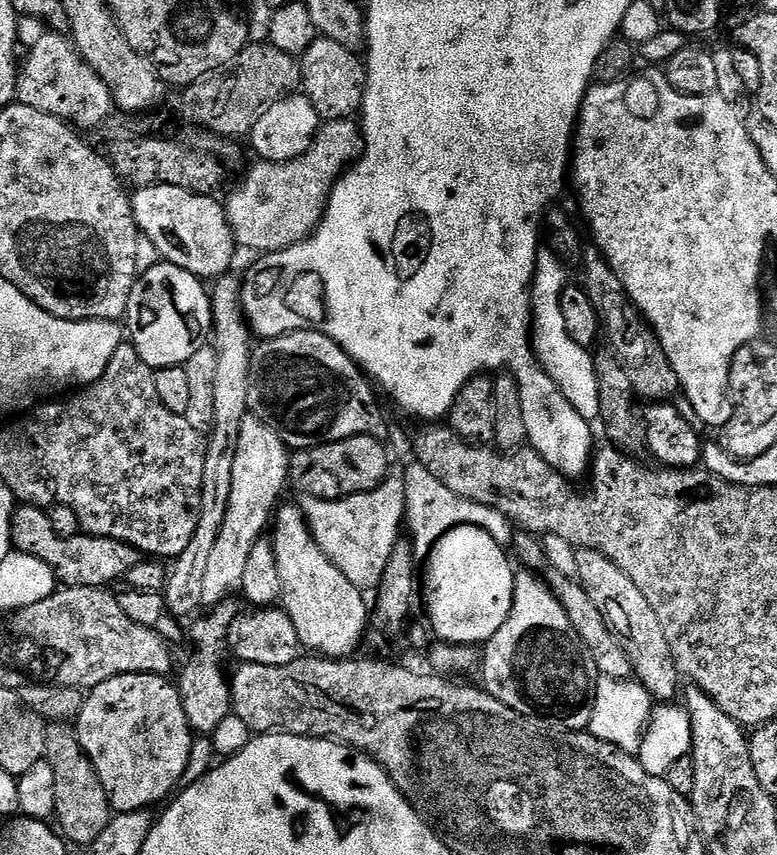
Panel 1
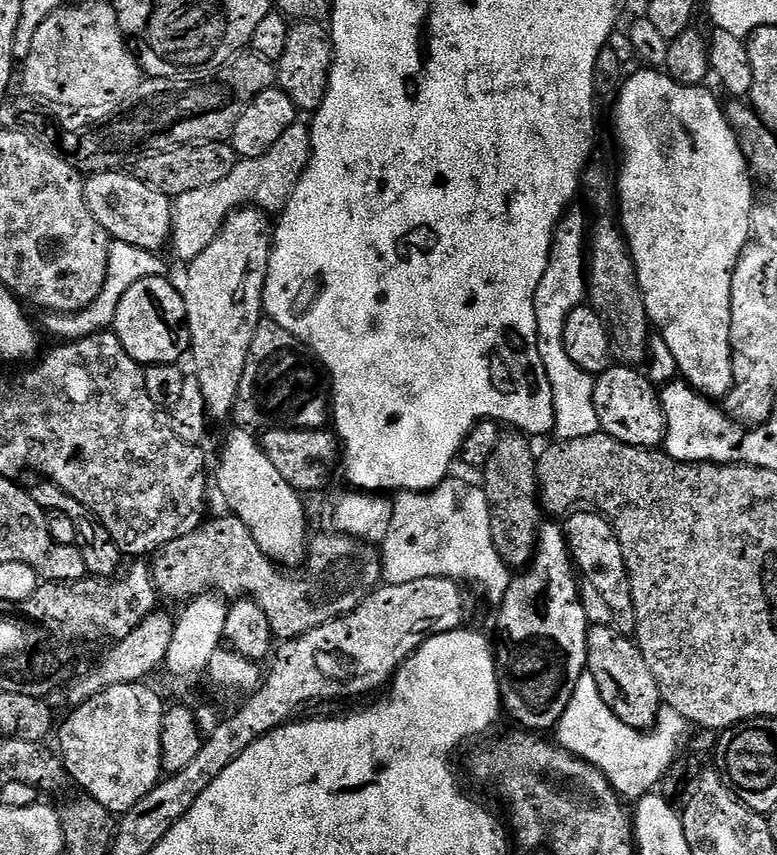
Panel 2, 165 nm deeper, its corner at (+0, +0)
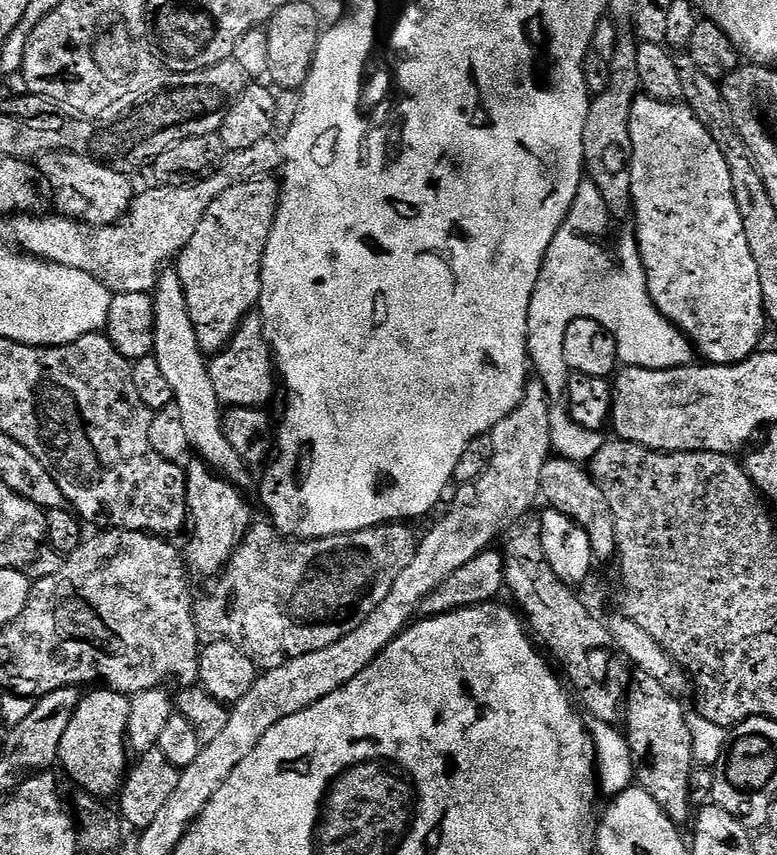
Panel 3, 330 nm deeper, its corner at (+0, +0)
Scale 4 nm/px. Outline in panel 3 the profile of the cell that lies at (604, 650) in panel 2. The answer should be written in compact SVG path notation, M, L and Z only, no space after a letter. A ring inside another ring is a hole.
M646 675L631 681L623 709L623 723L628 723L626 739L632 755L635 783L658 805L676 826L682 825L693 807L688 786L694 767L692 735L688 729L689 717L675 701L673 693Z

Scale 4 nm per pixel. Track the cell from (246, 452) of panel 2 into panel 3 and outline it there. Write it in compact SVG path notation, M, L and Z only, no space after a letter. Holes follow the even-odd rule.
M164 270L159 273L154 287L154 303L152 306L152 351L151 355L158 362L158 370L162 370L162 378L170 386L174 397L174 408L180 411L178 419L179 428L185 431L191 451L203 460L209 468L223 474L231 483L243 485L245 461L230 446L224 434L222 423L222 405L220 399L214 394L212 383L208 377L205 353L200 351L200 343L196 337L196 327L190 322L190 314L186 310L186 294L182 290L182 282L175 270Z

